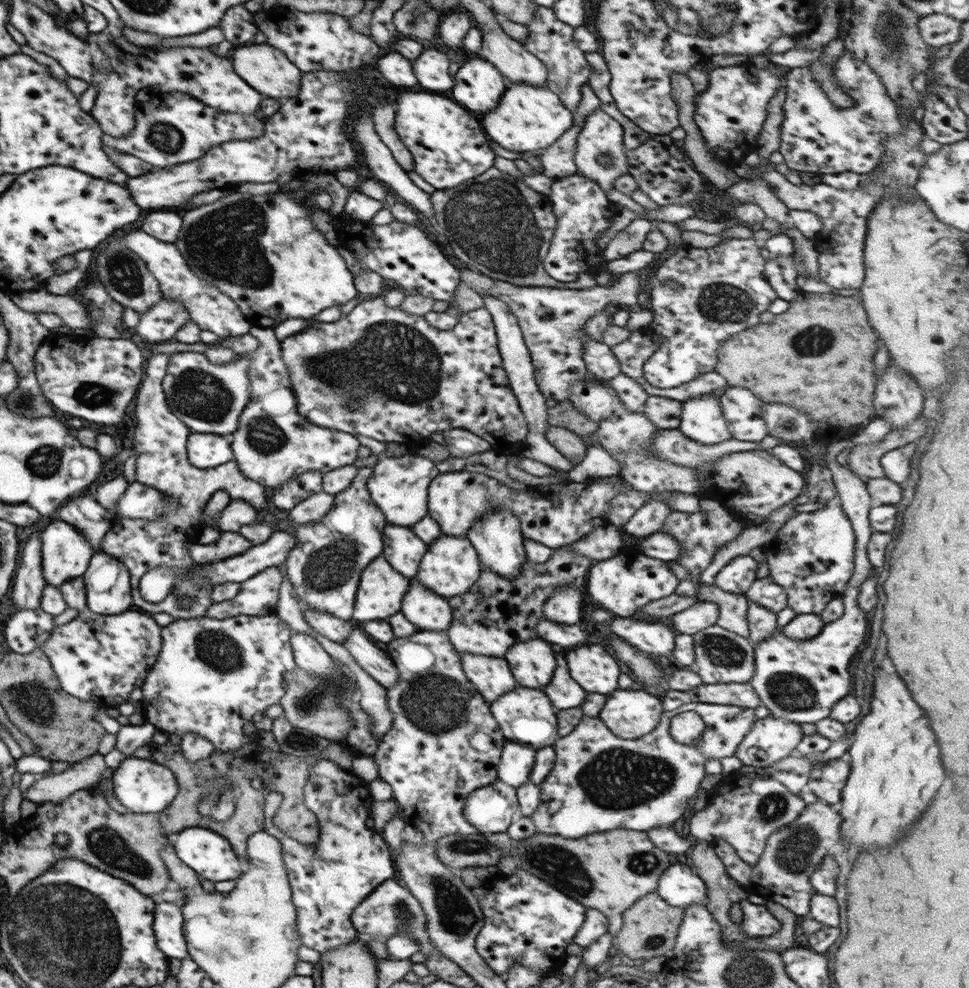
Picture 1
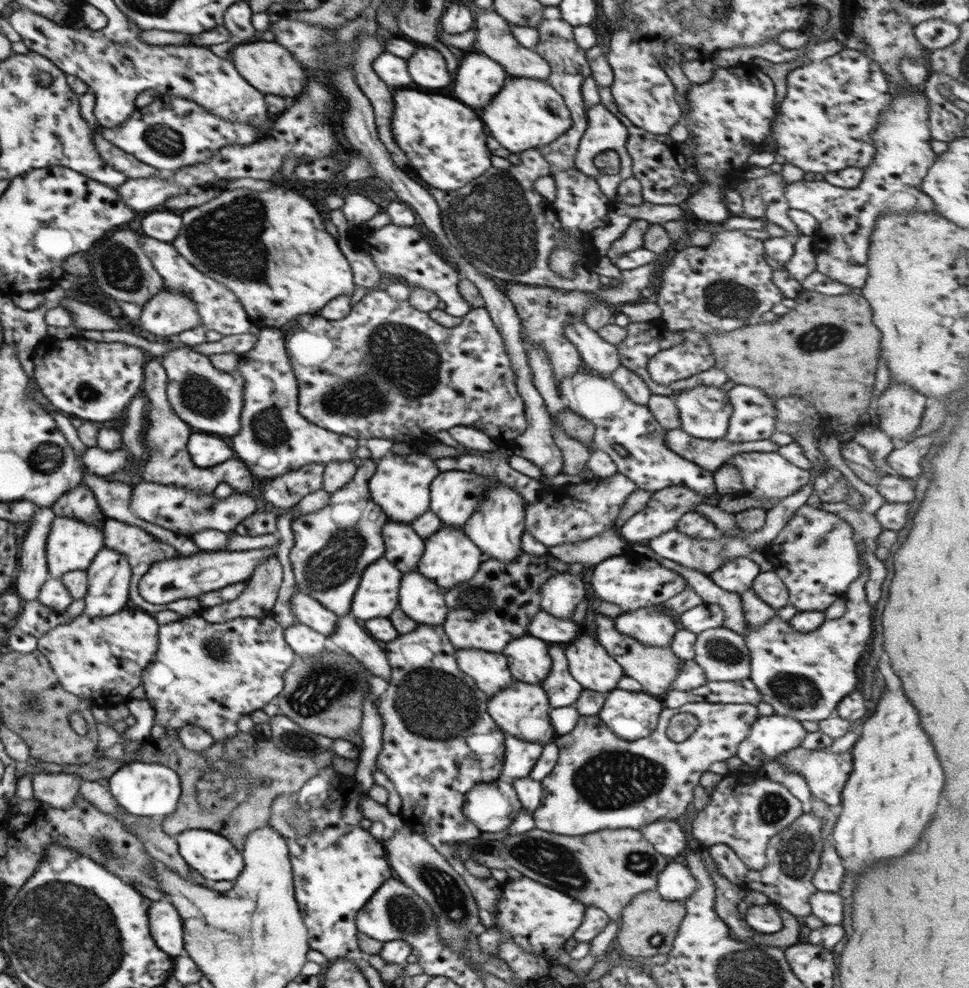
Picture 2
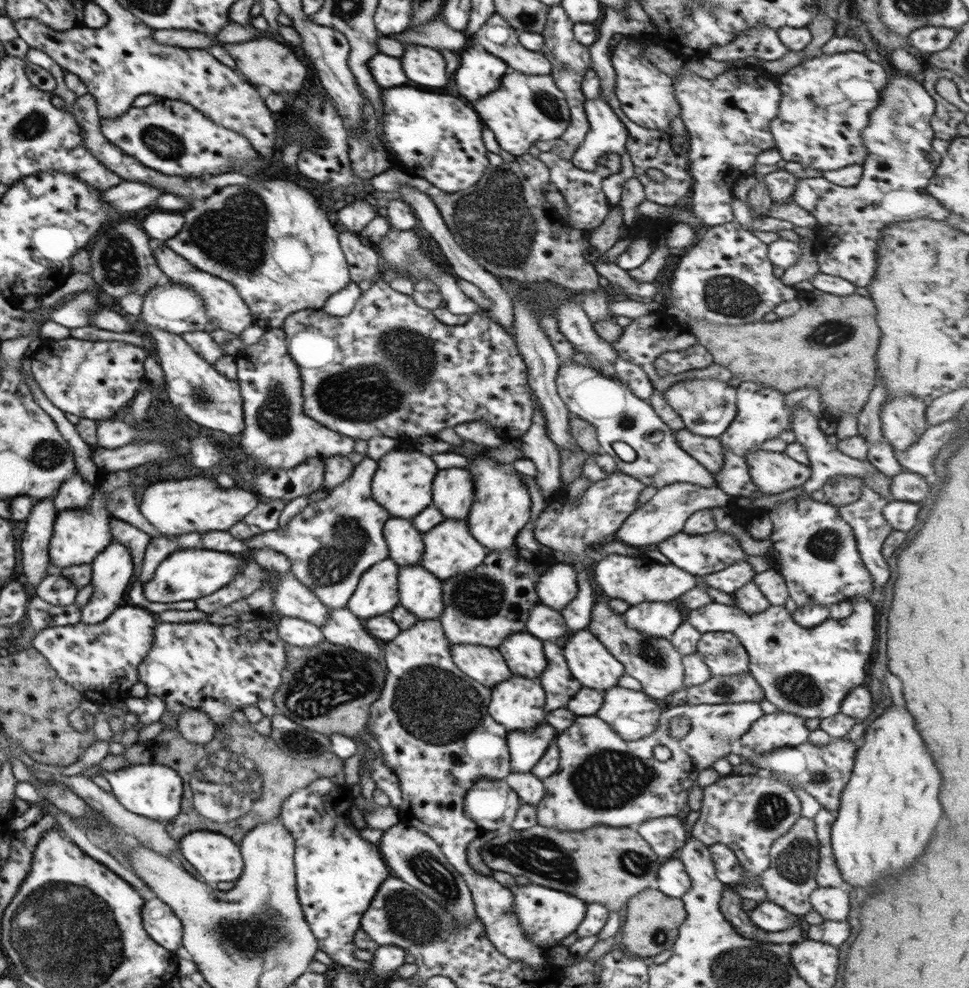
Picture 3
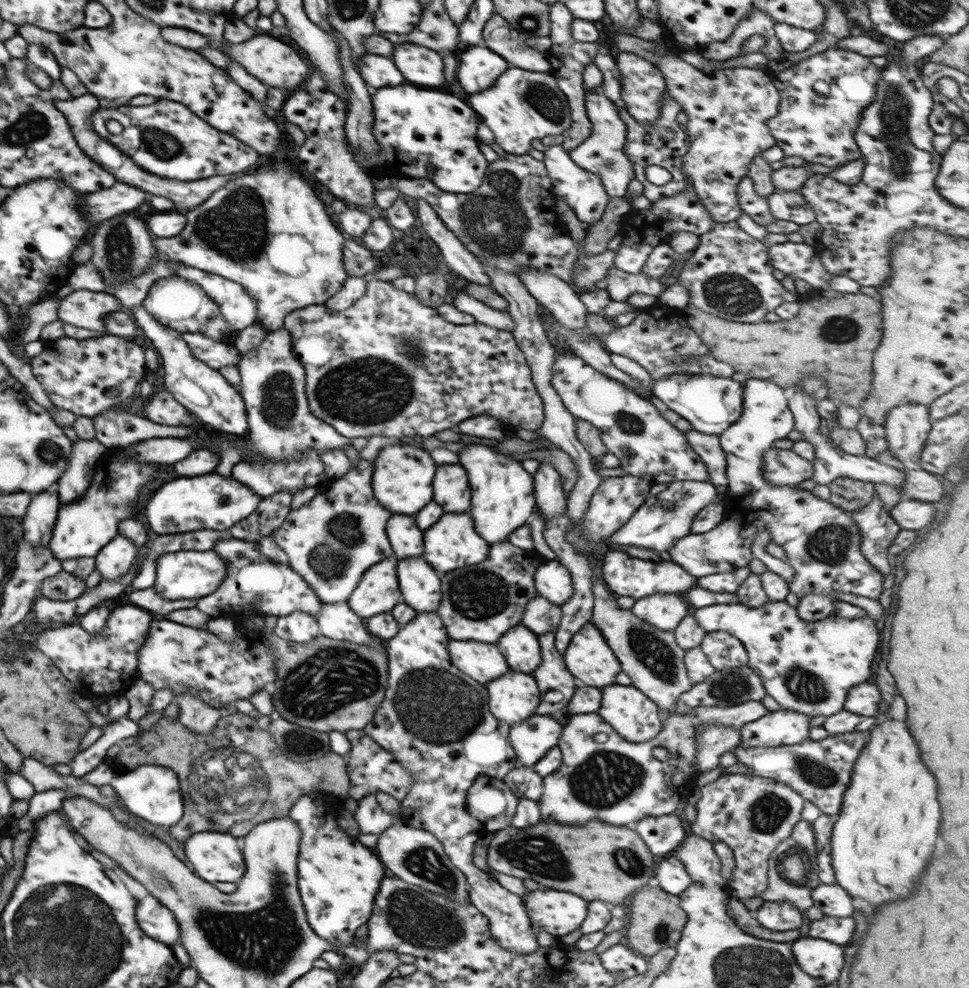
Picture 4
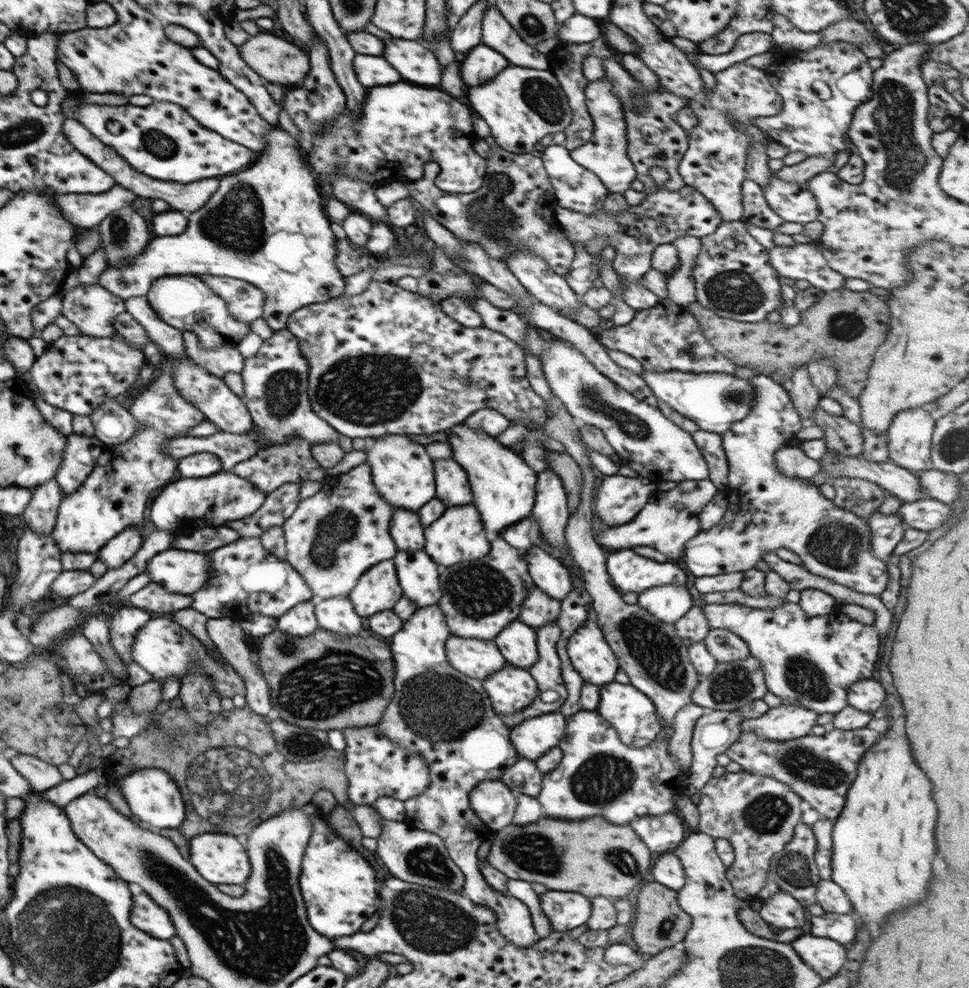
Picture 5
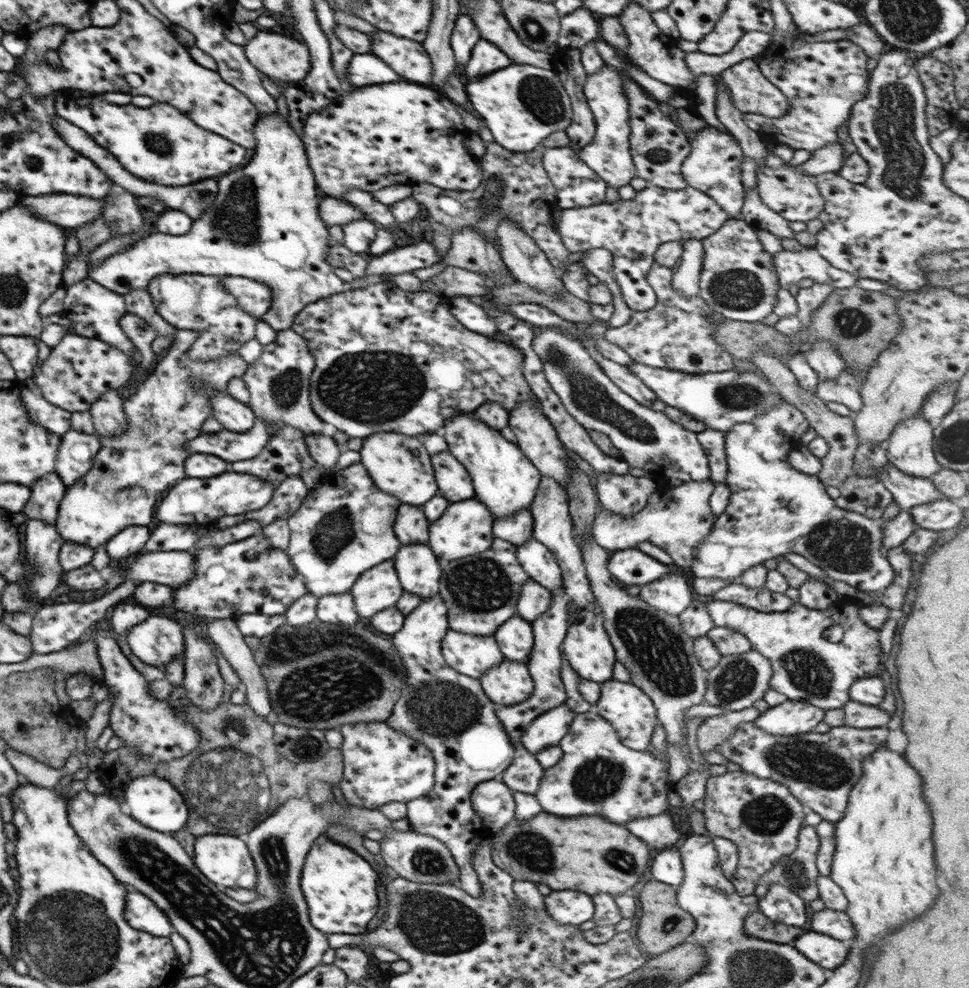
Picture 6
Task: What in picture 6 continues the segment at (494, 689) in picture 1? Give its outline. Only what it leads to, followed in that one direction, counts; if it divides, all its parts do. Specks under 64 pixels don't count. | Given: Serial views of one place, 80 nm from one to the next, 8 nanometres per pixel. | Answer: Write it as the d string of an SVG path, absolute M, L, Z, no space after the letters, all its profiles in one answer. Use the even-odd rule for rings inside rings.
M450 629L441 639L440 651L449 668L472 679L478 679L505 659L492 636L463 634Z

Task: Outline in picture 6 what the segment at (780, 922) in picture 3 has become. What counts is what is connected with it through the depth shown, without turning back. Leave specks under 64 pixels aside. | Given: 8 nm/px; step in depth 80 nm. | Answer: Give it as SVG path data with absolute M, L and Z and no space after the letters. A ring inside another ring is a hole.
M773 884L763 896L759 897L757 906L759 912L773 922L801 927L807 920L803 901L784 885Z

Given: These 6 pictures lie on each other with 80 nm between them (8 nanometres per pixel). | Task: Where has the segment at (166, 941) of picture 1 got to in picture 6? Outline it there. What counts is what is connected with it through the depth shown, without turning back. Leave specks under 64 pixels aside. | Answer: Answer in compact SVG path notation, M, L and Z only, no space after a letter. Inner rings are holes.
M127 892L125 896L123 916L131 928L141 932L149 932L151 936L168 937L174 928L165 918L165 914L153 906L149 898L139 892Z

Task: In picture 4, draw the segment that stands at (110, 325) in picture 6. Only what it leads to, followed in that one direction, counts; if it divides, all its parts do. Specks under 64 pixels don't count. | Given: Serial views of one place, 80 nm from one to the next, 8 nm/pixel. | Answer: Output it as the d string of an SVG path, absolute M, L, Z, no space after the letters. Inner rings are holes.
M72 290L67 295L58 295L57 320L77 328L93 332L106 332L102 320L110 313L119 311L120 302L109 292Z

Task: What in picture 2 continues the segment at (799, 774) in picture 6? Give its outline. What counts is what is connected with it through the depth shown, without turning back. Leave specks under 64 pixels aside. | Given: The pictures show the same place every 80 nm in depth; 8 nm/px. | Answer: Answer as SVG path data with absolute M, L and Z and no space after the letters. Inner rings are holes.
M797 746L787 752L782 752L774 760L779 761L787 770L798 772L804 778L808 791L815 798L819 798L830 807L839 808L841 789L852 769L852 758L849 750L827 752L826 749L807 750Z

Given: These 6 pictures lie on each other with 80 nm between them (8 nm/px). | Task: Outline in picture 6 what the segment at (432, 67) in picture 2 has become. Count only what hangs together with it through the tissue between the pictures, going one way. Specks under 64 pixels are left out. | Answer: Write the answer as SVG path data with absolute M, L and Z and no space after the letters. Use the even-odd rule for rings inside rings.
M376 30L369 34L371 54L381 58L395 74L409 82L431 82L431 62L421 43Z

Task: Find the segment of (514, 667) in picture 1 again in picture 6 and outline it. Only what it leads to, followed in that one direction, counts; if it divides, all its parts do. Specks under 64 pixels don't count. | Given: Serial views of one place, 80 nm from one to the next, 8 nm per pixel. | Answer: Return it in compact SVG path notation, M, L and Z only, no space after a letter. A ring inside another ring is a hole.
M514 615L492 634L505 659L525 663L530 656L533 637L530 623Z

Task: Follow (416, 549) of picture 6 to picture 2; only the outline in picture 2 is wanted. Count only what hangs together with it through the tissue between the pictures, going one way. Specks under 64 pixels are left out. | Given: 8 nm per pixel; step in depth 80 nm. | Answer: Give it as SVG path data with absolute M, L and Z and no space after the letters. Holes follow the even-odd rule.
M417 570L401 574L398 607L417 625L441 626L447 615L439 587Z

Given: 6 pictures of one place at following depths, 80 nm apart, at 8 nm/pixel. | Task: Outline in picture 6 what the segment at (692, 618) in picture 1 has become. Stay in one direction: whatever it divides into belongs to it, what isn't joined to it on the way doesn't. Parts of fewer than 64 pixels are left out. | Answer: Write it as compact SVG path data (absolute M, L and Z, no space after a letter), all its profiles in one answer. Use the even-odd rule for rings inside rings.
M711 600L706 609L714 627L724 627L740 632L751 643L750 650L756 650L770 664L769 689L782 694L789 700L801 700L821 710L842 708L849 700L849 688L861 678L876 676L882 667L878 631L865 625L856 614L856 607L849 606L849 613L843 614L839 605L819 611L793 603L782 612L758 612L734 602Z

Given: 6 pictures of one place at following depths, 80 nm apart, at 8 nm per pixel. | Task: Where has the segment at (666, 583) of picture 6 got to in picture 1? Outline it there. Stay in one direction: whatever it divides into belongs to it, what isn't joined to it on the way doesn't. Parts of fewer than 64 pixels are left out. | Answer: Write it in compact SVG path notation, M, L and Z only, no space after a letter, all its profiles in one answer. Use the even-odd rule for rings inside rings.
M614 617L609 624L610 632L617 634L625 642L651 656L670 658L676 632L658 620Z

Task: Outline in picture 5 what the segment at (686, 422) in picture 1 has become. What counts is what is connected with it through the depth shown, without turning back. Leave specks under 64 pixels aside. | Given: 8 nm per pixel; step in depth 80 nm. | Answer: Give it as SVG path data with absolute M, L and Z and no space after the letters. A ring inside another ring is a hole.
M642 370L639 376L645 381L655 398L667 404L671 410L692 420L699 430L723 434L735 421L748 414L754 396L754 388L747 379L719 372L686 373L681 371L649 372Z

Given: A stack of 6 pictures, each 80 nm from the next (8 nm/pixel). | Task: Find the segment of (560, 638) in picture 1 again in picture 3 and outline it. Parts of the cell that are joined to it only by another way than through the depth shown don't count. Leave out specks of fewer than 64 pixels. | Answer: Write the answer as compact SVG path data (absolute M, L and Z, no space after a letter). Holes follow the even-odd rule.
M541 603L536 604L529 611L524 631L531 633L539 640L551 640L554 642L559 636L567 632L560 612Z

